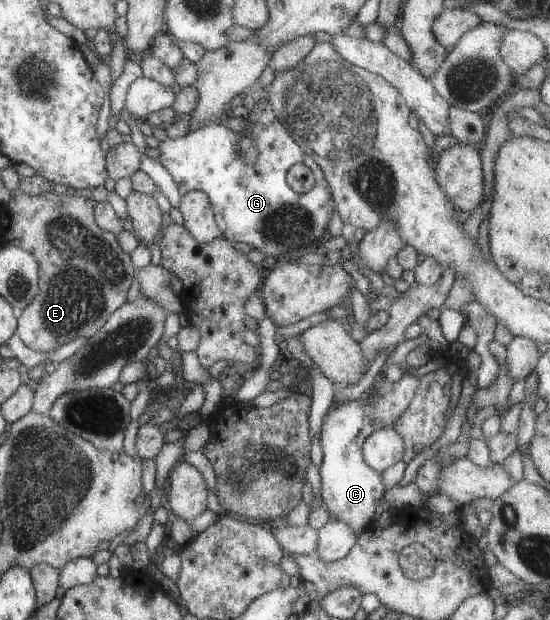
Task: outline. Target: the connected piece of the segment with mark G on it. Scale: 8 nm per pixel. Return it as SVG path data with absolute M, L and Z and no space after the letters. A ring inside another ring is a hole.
M265 100L255 101L255 108L250 112L247 111L241 117L253 123L249 134L241 137L249 137L255 143L255 148L259 153L255 164L245 165L237 159L235 143L241 137L220 124L209 124L195 131L187 132L176 139L166 138L159 141L156 147L160 152L159 163L170 174L171 180L177 184L180 195L197 189L208 196L221 236L228 241L249 244L266 256L281 256L281 254L295 256L298 253L308 251L309 248L321 241L321 233L325 230L335 206L329 185L322 175L322 170L309 155L301 152L283 125L275 118L272 108ZM296 162L304 164L311 170L314 178L314 187L311 190L294 192L293 188L285 183L287 170Z

